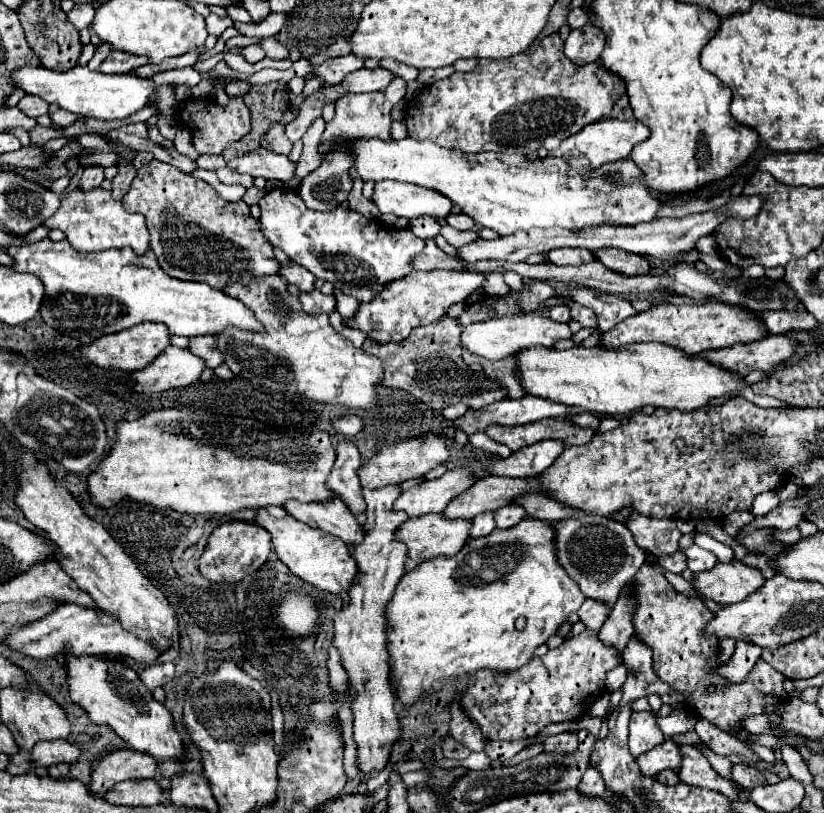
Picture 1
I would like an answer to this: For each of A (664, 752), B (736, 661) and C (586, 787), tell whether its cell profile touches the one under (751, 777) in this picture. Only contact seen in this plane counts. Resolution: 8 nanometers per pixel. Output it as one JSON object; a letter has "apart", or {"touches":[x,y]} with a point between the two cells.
{"A":"apart","B":"apart","C":"apart"}

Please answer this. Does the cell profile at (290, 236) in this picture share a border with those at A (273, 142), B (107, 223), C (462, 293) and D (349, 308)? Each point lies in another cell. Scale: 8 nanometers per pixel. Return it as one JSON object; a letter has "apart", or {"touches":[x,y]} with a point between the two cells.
{"A":"apart","B":"apart","C":{"touches":[386,286]},"D":{"touches":[348,294]}}

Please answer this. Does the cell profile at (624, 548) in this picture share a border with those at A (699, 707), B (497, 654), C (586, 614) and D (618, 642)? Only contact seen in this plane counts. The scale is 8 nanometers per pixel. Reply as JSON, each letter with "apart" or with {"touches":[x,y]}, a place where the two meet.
{"A":{"touches":[636,573]},"B":{"touches":[562,565]},"C":{"touches":[599,601]},"D":{"touches":[618,597]}}

